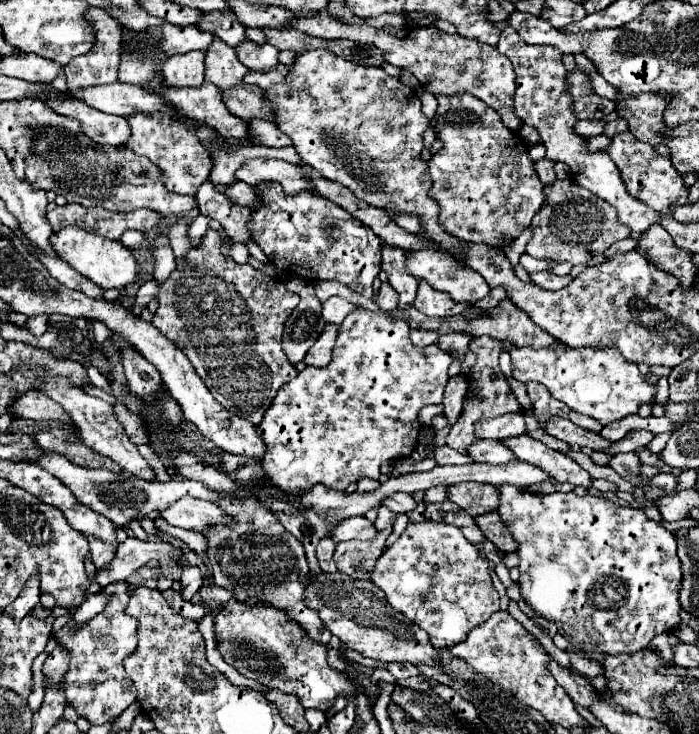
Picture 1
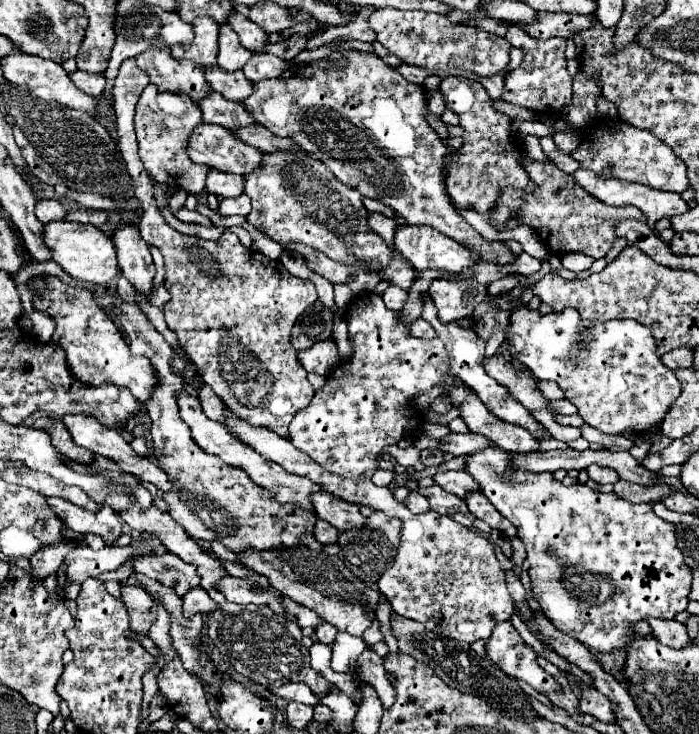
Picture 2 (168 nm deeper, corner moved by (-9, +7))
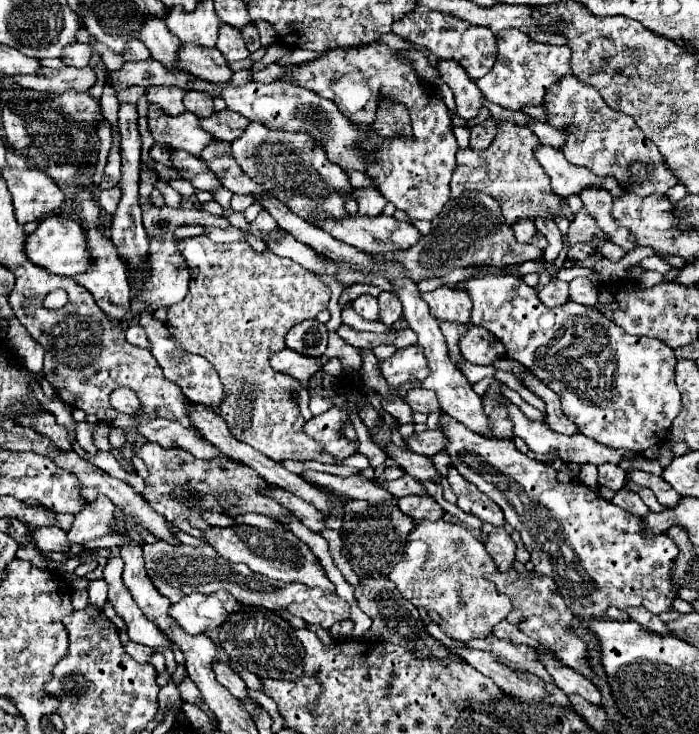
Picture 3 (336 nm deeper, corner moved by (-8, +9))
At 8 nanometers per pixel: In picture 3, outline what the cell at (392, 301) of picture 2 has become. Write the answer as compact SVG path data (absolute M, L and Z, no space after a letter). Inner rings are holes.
M380 293L378 297L378 303L380 303L380 311L378 311L378 321L384 323L384 325L392 325L394 321L398 321L402 317L402 305L400 305L400 299L394 297L394 293Z

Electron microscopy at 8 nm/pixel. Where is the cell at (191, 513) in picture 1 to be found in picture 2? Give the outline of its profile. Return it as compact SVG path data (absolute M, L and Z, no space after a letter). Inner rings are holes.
M67 413L67 415L63 417L63 423L65 423L67 431L71 433L71 437L73 437L73 441L75 441L77 445L83 445L85 449L89 449L89 451L93 451L93 453L97 453L97 455L103 455L103 457L113 459L123 471L133 473L133 475L139 475L143 481L153 483L157 489L161 489L161 491L165 491L165 493L167 493L169 489L173 489L173 483L167 479L167 475L163 475L161 467L155 465L149 457L137 455L137 453L131 449L131 445L119 435L117 429L105 427L105 425L101 425L95 417L81 415L81 413L77 413L77 415L75 415L75 413Z

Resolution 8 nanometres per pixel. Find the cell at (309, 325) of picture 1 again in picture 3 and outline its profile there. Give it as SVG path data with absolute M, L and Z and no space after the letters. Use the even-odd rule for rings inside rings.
M316 319L302 321L286 333L286 347L306 357L320 357L326 351L326 345L328 345L326 325Z

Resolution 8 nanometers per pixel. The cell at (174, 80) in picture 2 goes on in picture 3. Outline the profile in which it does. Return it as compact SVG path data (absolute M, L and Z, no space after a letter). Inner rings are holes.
M144 17L144 25L138 33L138 39L150 49L152 57L156 61L162 61L162 65L168 65L176 69L176 49L180 41L176 41L176 35L170 33L166 23L158 17Z

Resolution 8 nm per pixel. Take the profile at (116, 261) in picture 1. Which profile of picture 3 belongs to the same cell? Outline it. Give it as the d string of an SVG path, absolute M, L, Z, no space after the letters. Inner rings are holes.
M52 215L52 217L46 217L44 221L40 221L36 231L26 237L24 251L26 251L26 257L34 265L38 265L54 275L72 277L76 273L84 273L84 269L88 269L88 265L90 265L90 253L86 249L86 241L84 241L84 229L80 227L80 223L76 219L64 217L64 215Z

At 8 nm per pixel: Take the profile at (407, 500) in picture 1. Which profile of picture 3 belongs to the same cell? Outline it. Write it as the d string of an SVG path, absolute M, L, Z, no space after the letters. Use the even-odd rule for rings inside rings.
M408 495L398 499L398 509L412 519L442 519L444 509L428 495Z

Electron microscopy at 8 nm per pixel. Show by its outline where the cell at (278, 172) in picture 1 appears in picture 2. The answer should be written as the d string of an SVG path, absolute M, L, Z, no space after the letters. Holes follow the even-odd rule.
M201 123L201 127L193 131L189 143L189 157L195 163L235 175L255 173L261 167L263 155L261 149L243 143L229 129L207 123Z

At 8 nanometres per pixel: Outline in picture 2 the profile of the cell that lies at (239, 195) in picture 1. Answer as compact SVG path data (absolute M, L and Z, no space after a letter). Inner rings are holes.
M209 169L209 179L205 189L221 197L239 197L243 195L243 185L245 185L243 175L229 175L229 173Z

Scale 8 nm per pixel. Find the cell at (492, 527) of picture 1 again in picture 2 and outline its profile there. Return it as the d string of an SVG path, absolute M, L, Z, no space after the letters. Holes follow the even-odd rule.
M473 493L473 495L469 495L469 499L465 499L465 501L467 501L469 511L471 511L477 519L481 519L481 521L487 521L487 515L491 515L493 509L495 509L495 507L489 503L489 499L485 499L483 493Z

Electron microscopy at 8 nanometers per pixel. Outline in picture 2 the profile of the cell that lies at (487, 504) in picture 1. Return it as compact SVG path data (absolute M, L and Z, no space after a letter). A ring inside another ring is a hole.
M447 471L447 473L441 473L441 475L435 475L433 481L443 487L445 491L461 497L461 499L467 499L469 493L473 491L481 491L479 483L465 471Z

